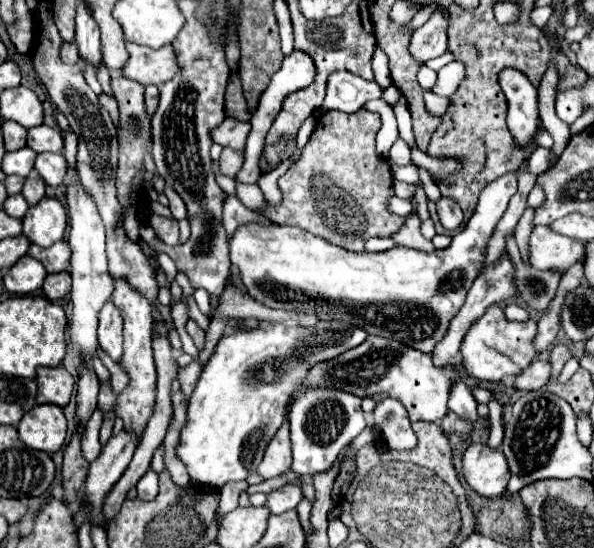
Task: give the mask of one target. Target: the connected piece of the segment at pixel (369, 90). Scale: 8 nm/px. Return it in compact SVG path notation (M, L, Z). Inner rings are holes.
M336 71L328 77L326 99L324 105L318 109L316 117L332 109L344 113L356 113L364 103L380 97L382 97L382 89L374 81L360 79L358 75L348 71Z

